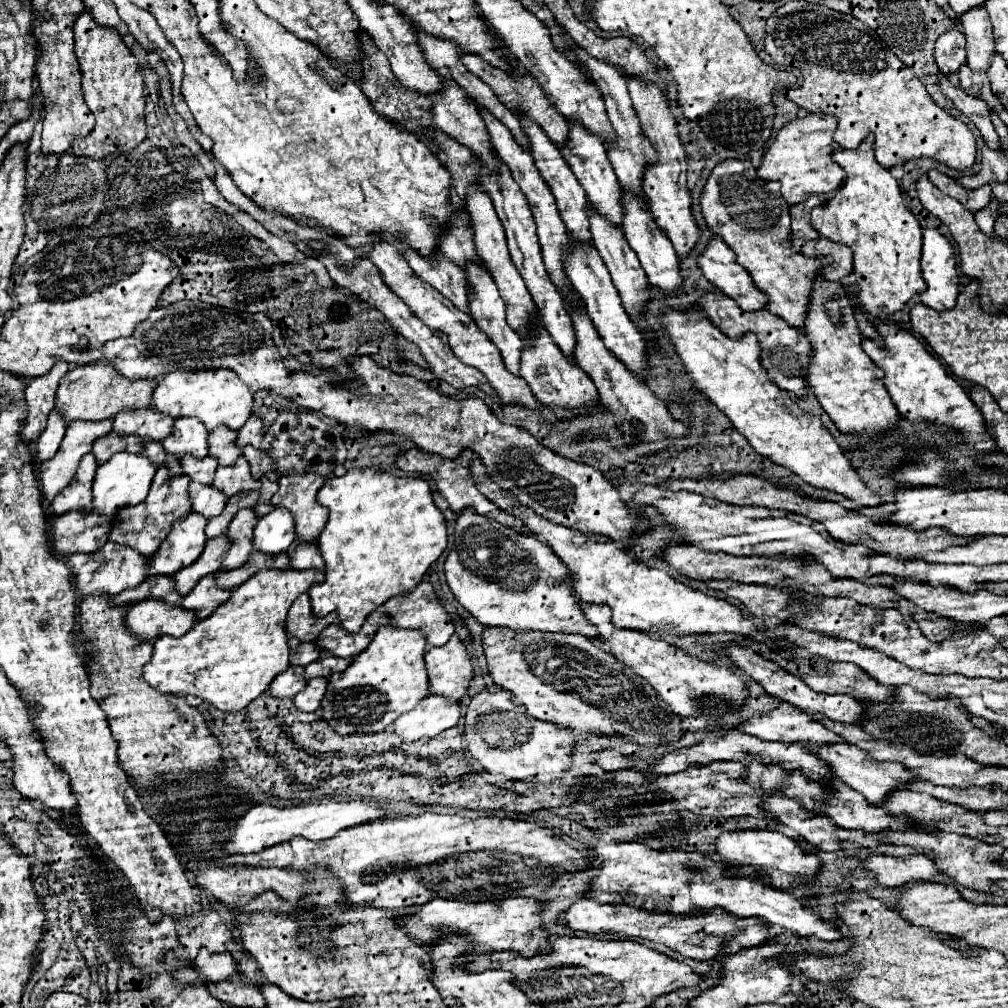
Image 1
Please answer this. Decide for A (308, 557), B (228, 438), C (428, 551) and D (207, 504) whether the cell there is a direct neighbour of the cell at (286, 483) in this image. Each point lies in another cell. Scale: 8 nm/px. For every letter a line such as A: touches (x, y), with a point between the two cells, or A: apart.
A: touches (305, 539)
B: apart
C: touches (323, 506)
D: apart

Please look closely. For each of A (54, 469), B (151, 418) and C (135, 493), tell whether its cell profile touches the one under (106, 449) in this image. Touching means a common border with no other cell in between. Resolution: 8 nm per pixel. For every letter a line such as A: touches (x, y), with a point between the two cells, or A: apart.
A: touches (98, 438)
B: touches (119, 433)
C: touches (112, 456)

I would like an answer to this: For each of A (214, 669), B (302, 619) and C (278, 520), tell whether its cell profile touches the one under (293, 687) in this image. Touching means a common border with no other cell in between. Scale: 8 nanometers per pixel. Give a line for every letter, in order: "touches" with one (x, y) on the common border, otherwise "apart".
A: touches (276, 676)
B: apart
C: apart

